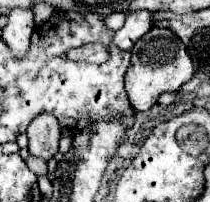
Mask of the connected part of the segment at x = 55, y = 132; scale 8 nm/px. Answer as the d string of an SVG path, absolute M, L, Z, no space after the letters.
M39 114L27 128L29 134L29 154L39 158L53 158L59 150L61 124L51 114Z

